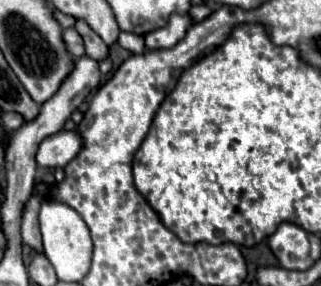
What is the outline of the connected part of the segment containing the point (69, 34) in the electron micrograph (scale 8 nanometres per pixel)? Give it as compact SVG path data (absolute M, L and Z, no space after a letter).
M67 28L63 30L63 40L67 44L67 50L73 54L73 58L81 58L85 56L85 46L83 46L83 38L79 36L79 32L75 28Z

